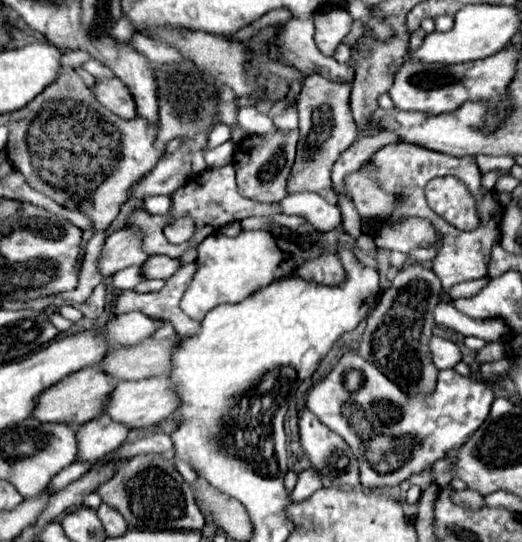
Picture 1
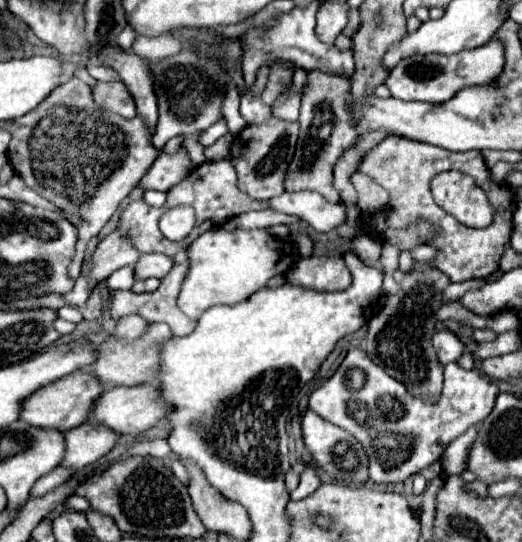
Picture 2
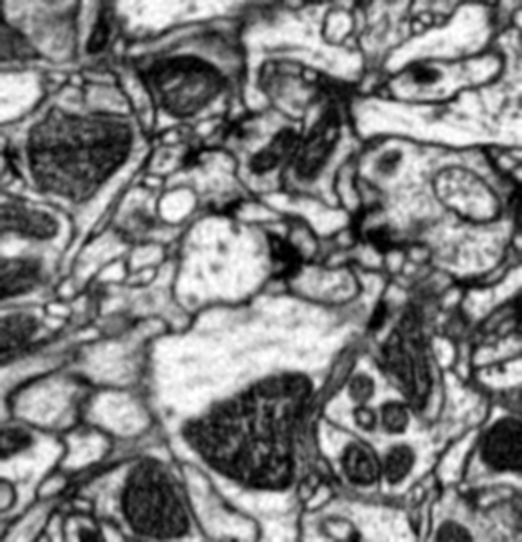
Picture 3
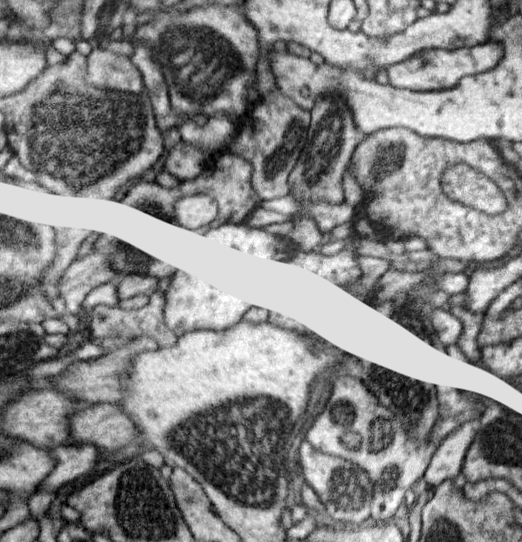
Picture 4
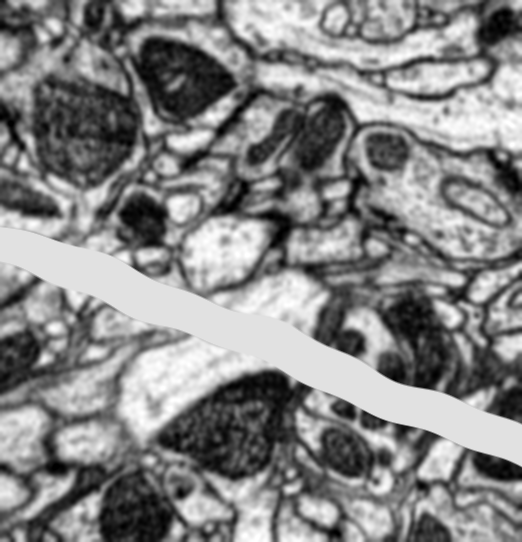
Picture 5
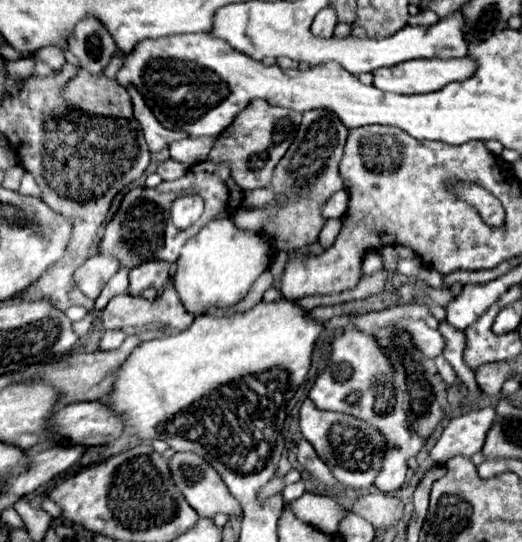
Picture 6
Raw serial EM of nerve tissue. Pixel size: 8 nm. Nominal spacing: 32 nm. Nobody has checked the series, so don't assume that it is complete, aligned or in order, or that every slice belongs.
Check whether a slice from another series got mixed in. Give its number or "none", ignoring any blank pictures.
none

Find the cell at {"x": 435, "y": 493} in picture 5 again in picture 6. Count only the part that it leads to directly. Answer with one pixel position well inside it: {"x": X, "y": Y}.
{"x": 483, "y": 541}

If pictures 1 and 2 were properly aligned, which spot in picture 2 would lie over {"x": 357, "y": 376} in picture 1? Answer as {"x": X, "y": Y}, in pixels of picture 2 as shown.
{"x": 362, "y": 377}

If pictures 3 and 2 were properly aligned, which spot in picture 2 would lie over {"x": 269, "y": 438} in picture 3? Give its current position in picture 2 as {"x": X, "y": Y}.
{"x": 258, "y": 429}

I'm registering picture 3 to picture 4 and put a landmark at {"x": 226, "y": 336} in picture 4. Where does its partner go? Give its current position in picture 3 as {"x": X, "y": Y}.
{"x": 244, "y": 313}

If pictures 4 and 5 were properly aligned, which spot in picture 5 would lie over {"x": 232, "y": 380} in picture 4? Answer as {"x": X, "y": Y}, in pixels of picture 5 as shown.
{"x": 244, "y": 363}

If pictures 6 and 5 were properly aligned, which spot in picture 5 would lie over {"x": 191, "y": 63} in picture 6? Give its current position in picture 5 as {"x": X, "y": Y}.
{"x": 191, "y": 49}

